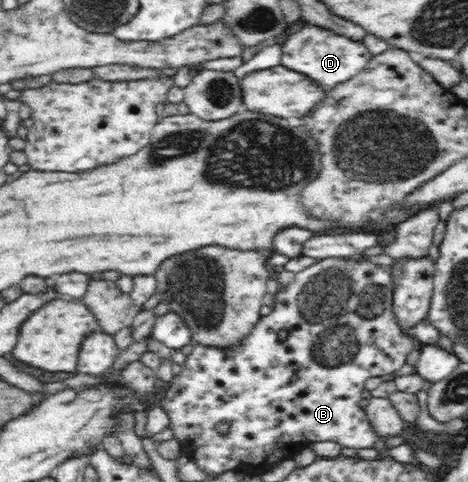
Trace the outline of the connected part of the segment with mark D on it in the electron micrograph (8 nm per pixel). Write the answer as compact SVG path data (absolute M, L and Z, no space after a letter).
M304 22L304 25L290 35L282 46L281 64L288 69L312 76L329 92L336 85L350 81L366 69L374 55L362 41L352 41L350 37L338 35L330 29Z

